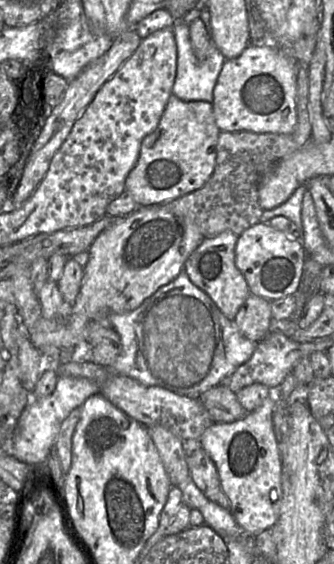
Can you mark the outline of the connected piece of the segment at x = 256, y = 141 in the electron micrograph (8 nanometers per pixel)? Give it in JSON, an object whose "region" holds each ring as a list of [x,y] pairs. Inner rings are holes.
{"region":[[[296,63],[297,124],[292,134],[254,133],[248,131],[221,131],[217,144],[216,164],[213,174],[205,185],[172,201],[163,203],[174,215],[194,222],[205,236],[214,236],[225,230],[240,235],[249,227],[260,223],[263,208],[258,191],[262,180],[283,159],[312,141],[312,125],[308,109],[309,65]]]}

